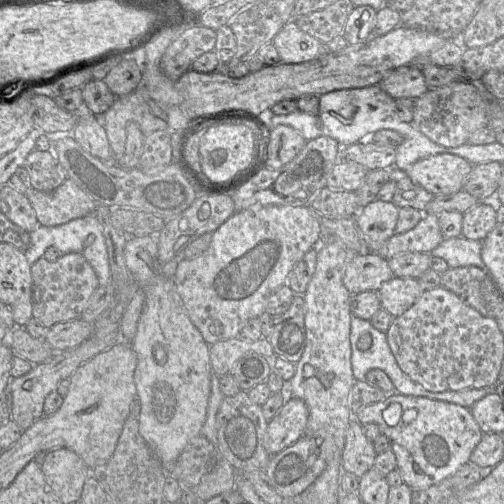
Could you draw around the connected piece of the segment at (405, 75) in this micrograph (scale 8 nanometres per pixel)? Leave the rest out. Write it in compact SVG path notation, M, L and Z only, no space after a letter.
M411 65L391 71L378 85L395 100L417 99L429 90L422 71Z

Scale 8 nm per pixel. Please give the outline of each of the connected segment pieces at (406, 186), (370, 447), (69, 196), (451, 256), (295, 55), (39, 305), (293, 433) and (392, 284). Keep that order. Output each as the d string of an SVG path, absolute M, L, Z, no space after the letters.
M395 167L388 168L388 171L390 181L394 181L397 185L392 203L398 208L412 207L423 212L434 195L414 184L406 172Z
M353 416L345 435L345 445L341 457L343 472L352 473L362 477L374 466L377 454L373 442L370 441L364 431L363 424Z
M71 179L51 192L29 188L25 194L42 226L61 225L97 209L97 204Z
M458 236L444 239L430 254L444 259L449 268L476 266L487 271L482 255L482 241Z
M293 20L278 32L271 43L284 64L307 62L324 52L324 44L303 32Z
M81 253L63 254L53 262L42 256L31 265L31 276L32 318L46 327L79 318L92 294L100 287L95 270Z
M291 397L269 421L264 448L274 456L304 436L309 410L305 402Z
M393 277L377 290L381 306L394 317L406 312L424 292L418 279Z

